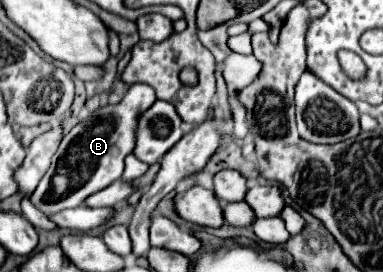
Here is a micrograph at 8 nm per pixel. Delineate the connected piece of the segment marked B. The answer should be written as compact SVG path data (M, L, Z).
M132 84L124 94L122 102L112 106L102 106L80 124L76 124L60 142L56 156L52 158L52 166L40 180L36 192L30 196L30 202L44 214L54 216L62 210L82 206L88 196L108 188L114 180L118 180L124 172L124 158L134 148L134 128L136 116L144 112L144 108L152 106L156 100L156 92L148 84Z

